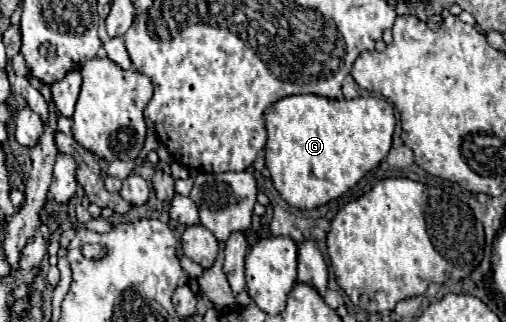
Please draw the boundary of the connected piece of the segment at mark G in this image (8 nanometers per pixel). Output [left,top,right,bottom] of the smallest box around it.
[266,94,396,210]

